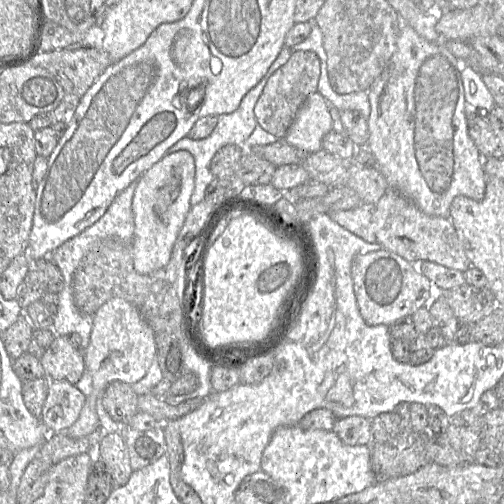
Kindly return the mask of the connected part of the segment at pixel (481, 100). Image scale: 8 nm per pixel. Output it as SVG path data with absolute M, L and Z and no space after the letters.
M462 64L461 78L465 96L465 111L468 122L468 110L485 109L491 111L496 103L490 91L481 78L482 74L477 72L472 66Z

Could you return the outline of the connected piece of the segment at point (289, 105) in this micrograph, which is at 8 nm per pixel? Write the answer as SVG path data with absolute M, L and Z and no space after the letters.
M292 52L288 61L268 79L254 107L258 125L278 139L284 139L301 105L310 94L317 92L319 76L320 60L314 52Z

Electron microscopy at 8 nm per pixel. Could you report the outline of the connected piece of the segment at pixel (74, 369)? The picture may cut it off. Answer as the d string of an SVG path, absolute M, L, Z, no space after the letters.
M56 335L50 347L40 358L45 377L68 381L75 385L85 372L83 354L67 337Z

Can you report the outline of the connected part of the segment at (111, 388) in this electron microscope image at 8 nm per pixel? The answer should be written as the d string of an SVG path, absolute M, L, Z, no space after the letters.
M121 381L111 382L105 388L102 403L111 418L120 425L128 425L139 411L138 395L130 384Z

